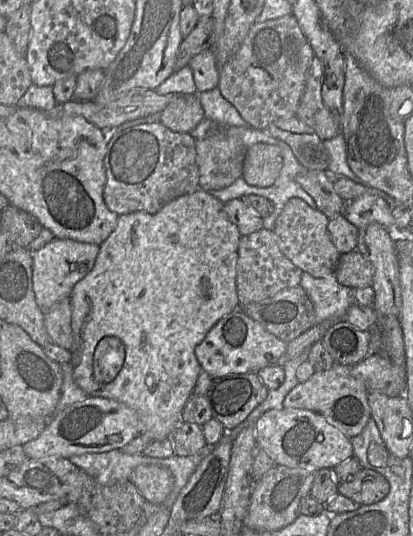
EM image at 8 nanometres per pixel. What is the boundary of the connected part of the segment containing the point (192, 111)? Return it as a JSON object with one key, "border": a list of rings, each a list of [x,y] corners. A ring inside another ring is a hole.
{"border":[[[197,94],[180,95],[158,115],[158,121],[161,124],[178,133],[191,132],[205,118]]]}

